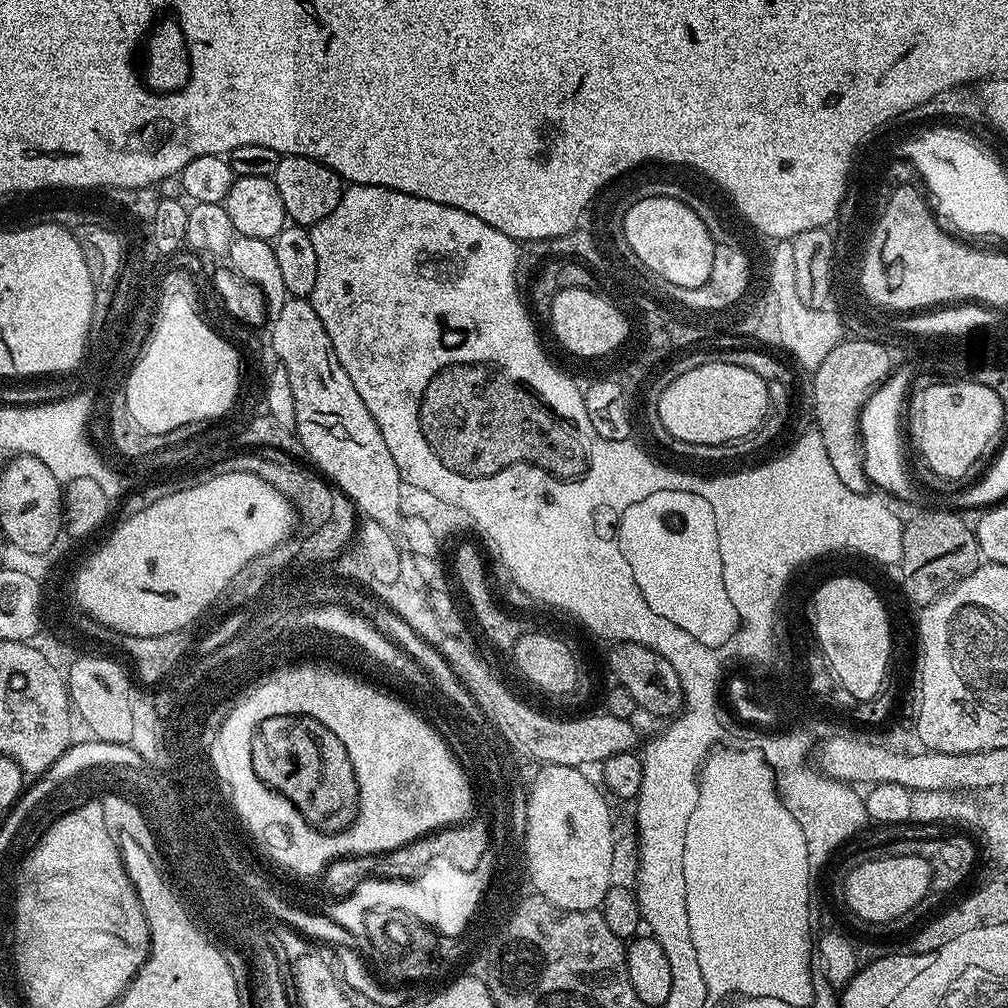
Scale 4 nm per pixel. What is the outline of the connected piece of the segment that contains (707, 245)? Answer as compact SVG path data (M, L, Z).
M650 197L626 210L624 235L630 250L638 254L654 275L665 283L694 288L702 286L714 270L715 244L701 218L688 205L670 197Z

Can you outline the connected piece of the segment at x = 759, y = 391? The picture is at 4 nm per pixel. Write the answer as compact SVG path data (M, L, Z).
M717 358L714 362L687 370L686 374L666 386L658 402L658 420L674 438L682 438L682 442L731 445L752 434L751 425L756 424L758 410L766 410L768 406L768 383L754 374L754 370L730 366Z

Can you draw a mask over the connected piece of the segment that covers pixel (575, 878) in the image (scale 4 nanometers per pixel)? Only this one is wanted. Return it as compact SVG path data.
M545 764L535 773L531 791L528 846L532 872L535 873L536 884L539 884L543 892L556 903L568 908L586 908L596 904L596 901L603 903L614 883L612 859L616 856L616 840L612 837L612 812L604 801L605 793L598 787L595 779L592 781L587 776L588 774L587 771L570 766Z

